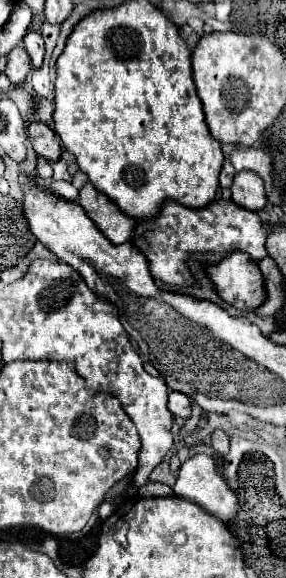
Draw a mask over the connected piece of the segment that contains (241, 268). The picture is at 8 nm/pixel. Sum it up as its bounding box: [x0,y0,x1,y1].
[207,253,265,311]

